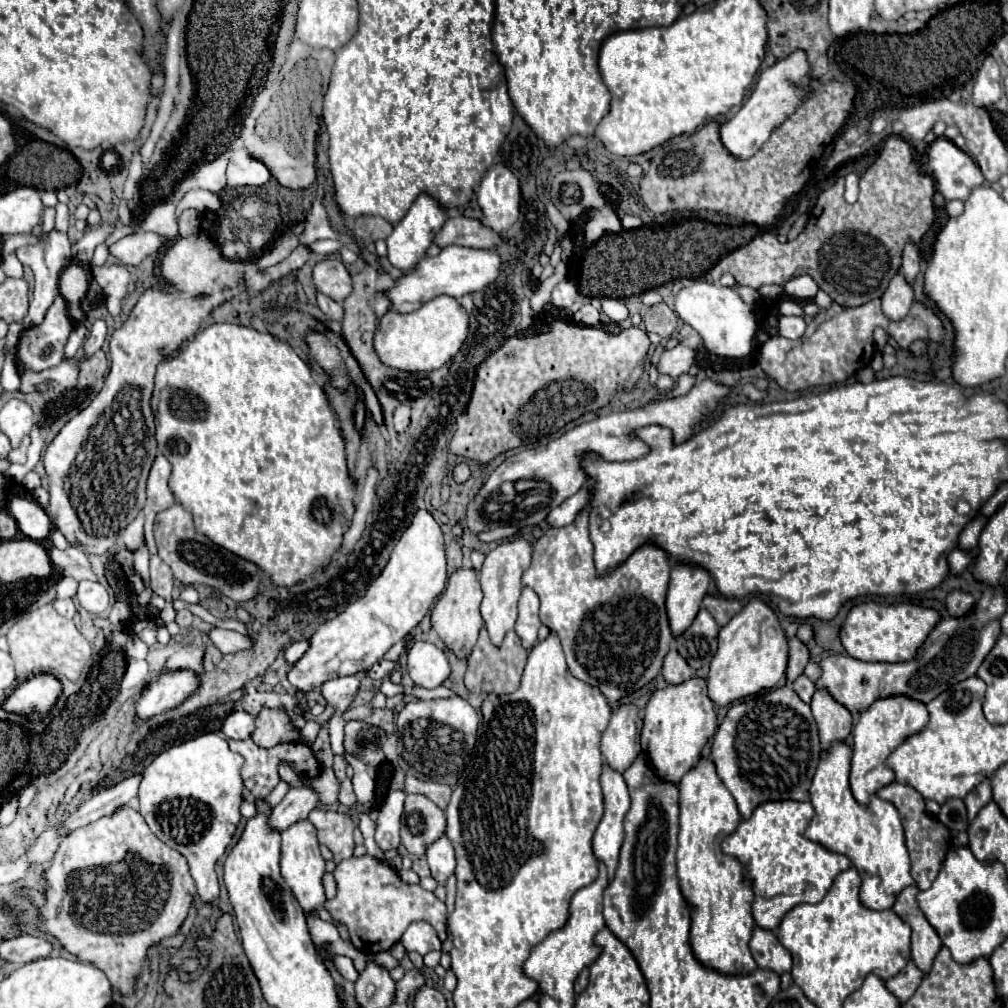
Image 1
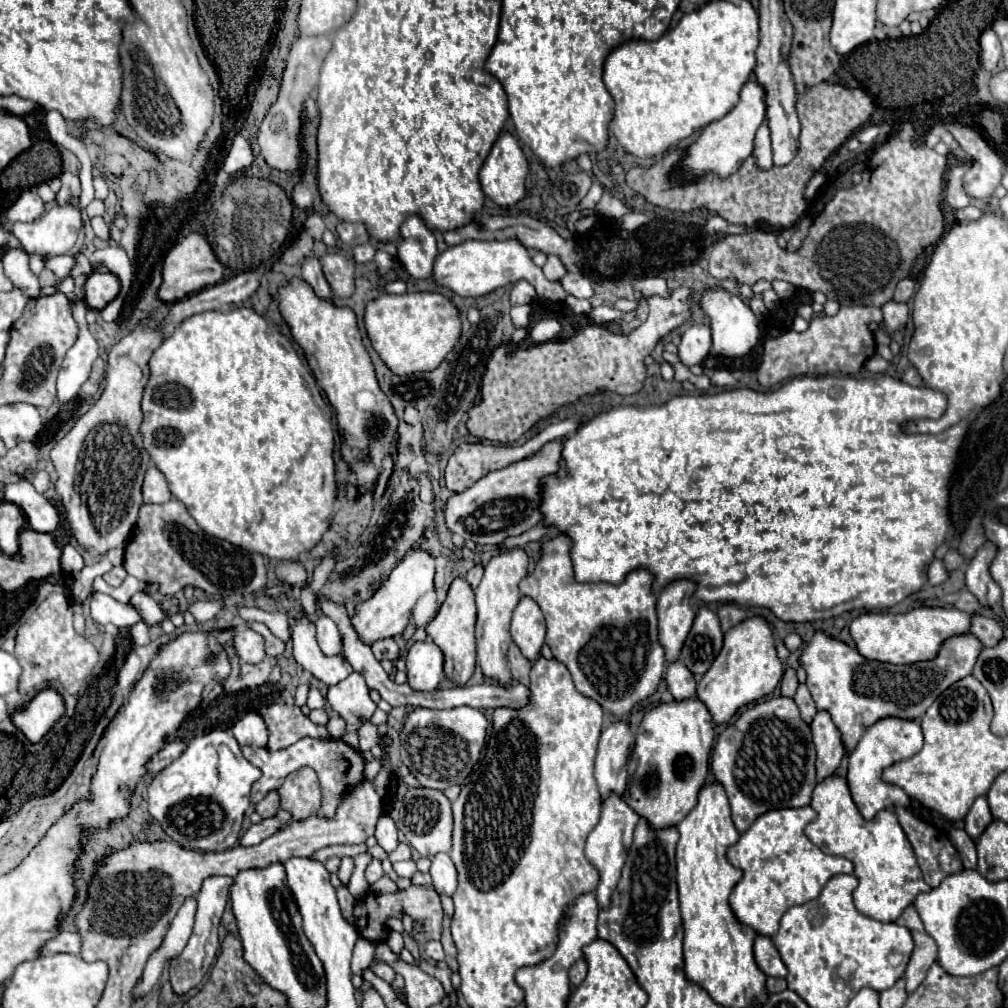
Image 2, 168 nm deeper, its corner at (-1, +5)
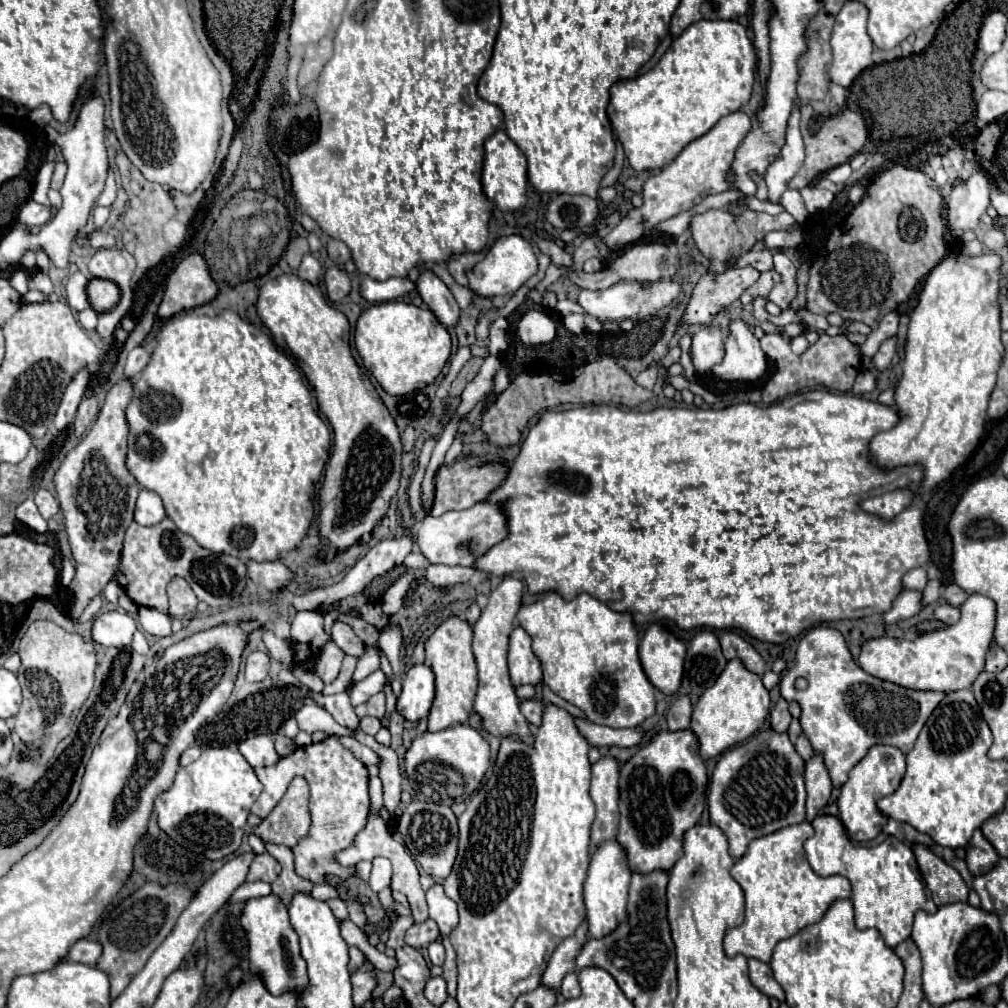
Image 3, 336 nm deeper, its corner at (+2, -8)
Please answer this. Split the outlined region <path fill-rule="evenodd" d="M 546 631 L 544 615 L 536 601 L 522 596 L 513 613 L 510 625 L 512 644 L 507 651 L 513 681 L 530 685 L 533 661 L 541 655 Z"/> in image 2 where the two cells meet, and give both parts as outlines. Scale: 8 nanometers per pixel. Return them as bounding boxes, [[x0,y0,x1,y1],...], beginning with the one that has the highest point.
[[510,596,546,662],[507,642,533,686]]

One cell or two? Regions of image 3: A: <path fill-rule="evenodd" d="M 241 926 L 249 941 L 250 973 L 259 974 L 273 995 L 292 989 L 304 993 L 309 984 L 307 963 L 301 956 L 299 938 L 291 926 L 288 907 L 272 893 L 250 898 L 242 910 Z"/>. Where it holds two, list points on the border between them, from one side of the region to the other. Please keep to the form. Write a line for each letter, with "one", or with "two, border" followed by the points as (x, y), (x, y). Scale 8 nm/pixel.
A: one

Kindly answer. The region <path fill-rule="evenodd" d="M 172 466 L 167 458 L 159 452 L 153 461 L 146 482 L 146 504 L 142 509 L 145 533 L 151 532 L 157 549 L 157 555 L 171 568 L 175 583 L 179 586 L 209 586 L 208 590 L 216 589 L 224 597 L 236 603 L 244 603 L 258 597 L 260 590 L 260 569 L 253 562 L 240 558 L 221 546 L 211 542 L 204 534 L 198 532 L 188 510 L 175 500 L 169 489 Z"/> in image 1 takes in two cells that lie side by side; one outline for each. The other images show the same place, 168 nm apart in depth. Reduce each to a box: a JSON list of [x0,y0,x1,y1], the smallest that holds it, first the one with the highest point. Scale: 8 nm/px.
[[142,452,176,533],[151,501,262,603]]

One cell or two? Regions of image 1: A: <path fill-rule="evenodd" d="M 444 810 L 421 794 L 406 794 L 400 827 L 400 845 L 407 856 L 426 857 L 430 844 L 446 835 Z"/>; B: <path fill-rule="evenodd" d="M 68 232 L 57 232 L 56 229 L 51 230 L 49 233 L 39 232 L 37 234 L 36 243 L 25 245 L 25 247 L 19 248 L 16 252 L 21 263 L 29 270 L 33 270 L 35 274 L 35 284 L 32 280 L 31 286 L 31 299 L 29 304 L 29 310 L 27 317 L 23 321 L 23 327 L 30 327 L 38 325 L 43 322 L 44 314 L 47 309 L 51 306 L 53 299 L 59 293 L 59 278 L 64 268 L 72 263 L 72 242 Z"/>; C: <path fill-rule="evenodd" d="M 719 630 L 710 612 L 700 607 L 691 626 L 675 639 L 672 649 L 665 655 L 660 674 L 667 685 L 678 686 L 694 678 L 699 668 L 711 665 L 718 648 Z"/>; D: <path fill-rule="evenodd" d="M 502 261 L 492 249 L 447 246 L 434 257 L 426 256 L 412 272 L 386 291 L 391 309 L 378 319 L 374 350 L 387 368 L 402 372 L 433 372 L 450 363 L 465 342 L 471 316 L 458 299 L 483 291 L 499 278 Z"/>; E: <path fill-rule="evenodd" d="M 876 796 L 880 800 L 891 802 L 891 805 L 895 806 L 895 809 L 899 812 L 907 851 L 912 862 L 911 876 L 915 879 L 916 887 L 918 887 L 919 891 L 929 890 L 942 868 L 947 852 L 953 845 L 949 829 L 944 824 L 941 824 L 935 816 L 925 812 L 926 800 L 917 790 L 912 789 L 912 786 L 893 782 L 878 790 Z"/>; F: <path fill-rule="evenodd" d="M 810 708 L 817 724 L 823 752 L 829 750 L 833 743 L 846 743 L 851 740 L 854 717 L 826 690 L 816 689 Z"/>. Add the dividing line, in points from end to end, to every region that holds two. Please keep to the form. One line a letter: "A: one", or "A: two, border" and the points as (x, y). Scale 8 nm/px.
A: one
B: one
C: two, border (674, 645), (676, 651), (694, 672)
D: two, border (457, 299), (450, 295), (441, 294), (425, 301), (413, 311), (402, 312), (391, 309)
E: one
F: one

